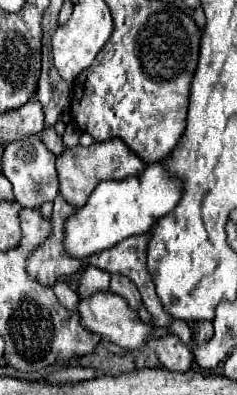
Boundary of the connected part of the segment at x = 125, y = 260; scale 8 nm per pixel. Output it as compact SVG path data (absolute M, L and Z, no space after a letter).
M149 234L125 238L121 244L115 244L111 250L105 250L105 252L99 252L97 256L91 256L89 264L97 266L101 270L107 270L109 274L117 272L117 274L131 278L141 292L143 304L153 318L153 324L157 328L167 328L167 324L173 318L161 308L161 302L157 300L151 276L147 272L147 260L145 260L147 242L149 242Z

